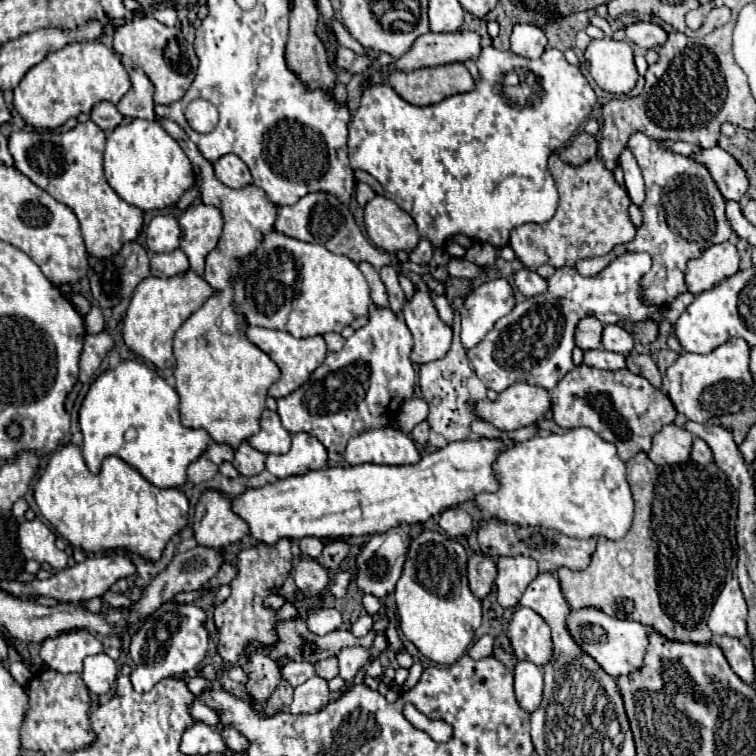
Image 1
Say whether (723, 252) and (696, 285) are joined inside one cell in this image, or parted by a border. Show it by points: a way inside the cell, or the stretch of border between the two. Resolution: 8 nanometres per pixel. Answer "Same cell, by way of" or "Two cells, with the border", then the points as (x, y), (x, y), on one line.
Same cell, by way of (714, 270)

